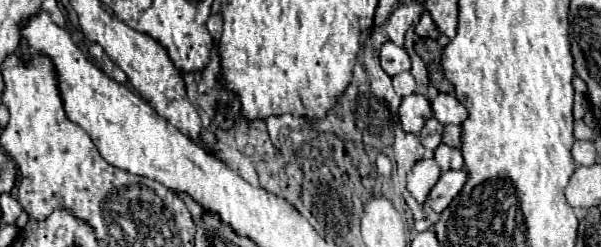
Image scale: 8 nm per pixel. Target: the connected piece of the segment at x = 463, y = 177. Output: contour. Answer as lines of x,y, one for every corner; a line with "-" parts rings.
465,169
441,173
441,177
435,183
435,187
431,189
425,205
429,205
429,209
433,209
435,213
441,213
457,197
457,193
465,185
465,181
467,181
467,171

